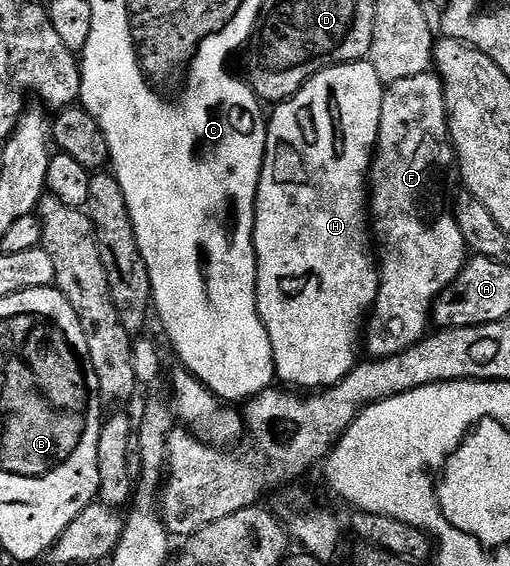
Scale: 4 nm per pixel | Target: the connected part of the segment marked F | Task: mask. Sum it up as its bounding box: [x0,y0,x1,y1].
[363,72,467,358]

